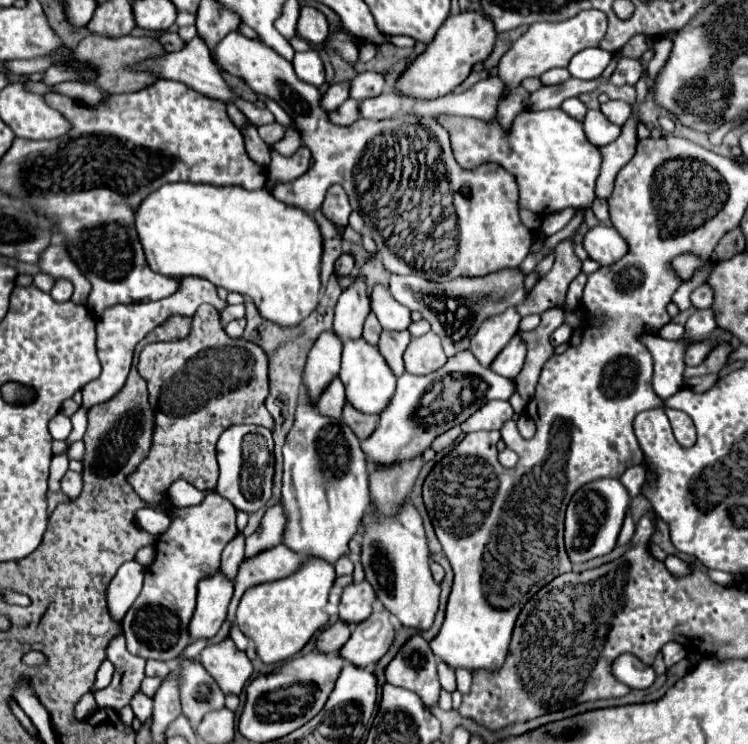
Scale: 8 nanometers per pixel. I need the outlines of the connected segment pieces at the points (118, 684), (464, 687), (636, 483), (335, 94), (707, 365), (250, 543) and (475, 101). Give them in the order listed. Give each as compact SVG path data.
M122 634L115 637L115 640L109 644L107 658L113 662L115 674L113 674L111 684L105 690L99 690L95 694L95 700L97 700L99 708L111 708L111 710L119 712L121 708L125 708L131 702L131 696L135 696L135 692L139 692L141 680L145 678L145 674L143 674L145 660L139 656L133 656L127 650Z
M455 670L455 676L457 676L457 690L461 694L467 694L469 688L471 688L471 672L467 672L467 670Z
M633 466L629 468L623 476L621 476L621 482L625 484L625 488L629 490L629 494L635 498L641 494L641 486L645 482L645 466Z
M343 80L343 82L337 82L337 84L329 86L329 90L325 92L321 104L327 112L331 112L331 110L339 108L347 98L349 98L349 82Z
M723 344L723 346L715 346L707 358L703 360L703 364L695 366L695 368L685 368L685 378L691 378L691 376L703 376L703 374L719 374L719 370L725 366L727 362L727 356L731 354L731 346L729 344Z
M275 504L271 510L267 510L259 530L245 540L245 558L253 558L257 556L257 552L263 552L279 544L283 536L283 526L285 526L283 520L285 520L285 514L281 504Z
M481 80L459 96L447 94L437 100L413 102L409 112L419 114L419 116L423 116L423 114L425 116L433 116L433 114L471 116L471 118L479 118L483 122L493 122L501 90L503 90L501 80Z

